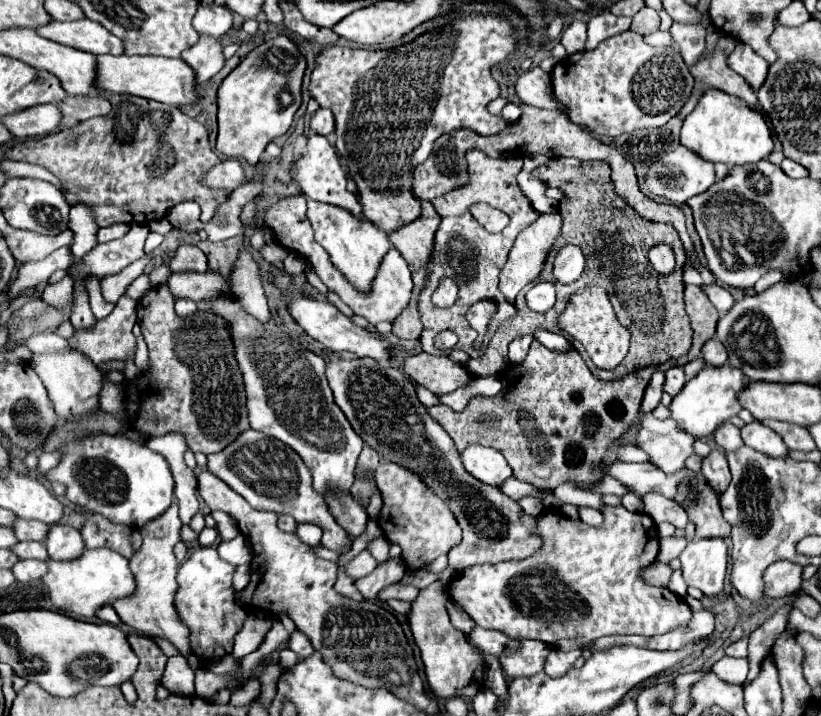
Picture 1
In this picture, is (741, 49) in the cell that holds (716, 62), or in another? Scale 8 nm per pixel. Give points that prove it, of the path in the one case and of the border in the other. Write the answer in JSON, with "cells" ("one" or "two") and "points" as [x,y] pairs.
{"cells":"two","points":[[727,54],[726,62],[728,66],[734,72],[740,74],[757,91]]}

